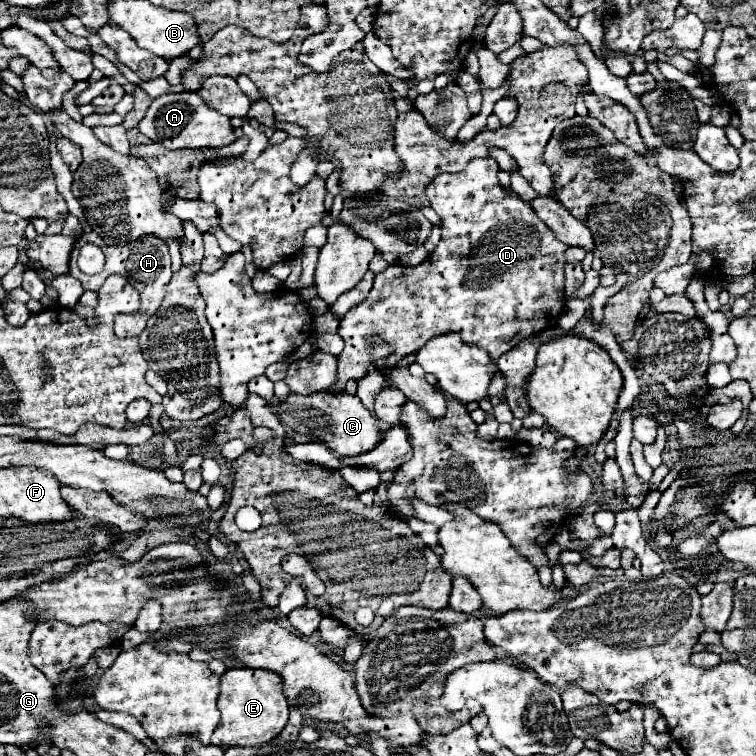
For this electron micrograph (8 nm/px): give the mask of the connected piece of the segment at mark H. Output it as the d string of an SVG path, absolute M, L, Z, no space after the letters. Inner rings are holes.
M83 233L77 243L75 243L75 249L71 253L71 275L75 279L79 279L83 283L85 289L89 291L97 291L105 279L111 275L111 273L123 273L127 279L131 279L133 287L143 293L143 301L145 303L151 303L151 309L143 307L141 311L145 313L145 319L151 317L155 313L155 309L159 307L159 303L163 301L163 295L165 295L165 285L171 281L171 257L169 257L169 247L159 241L157 237L143 237L143 239L137 239L137 241L131 241L127 245L119 245L119 247L109 247L109 245L103 245L101 239L95 235L95 233ZM85 243L97 243L103 251L105 251L105 257L107 257L107 263L105 263L105 271L103 273L97 273L97 275L85 275L77 269L77 255L79 255L79 245L85 245Z

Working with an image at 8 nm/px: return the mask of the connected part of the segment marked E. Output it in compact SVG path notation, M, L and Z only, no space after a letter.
M229 669L221 675L221 695L217 699L221 711L219 727L211 737L217 747L255 747L271 741L281 733L289 719L289 705L283 695L283 683L273 673L261 669Z

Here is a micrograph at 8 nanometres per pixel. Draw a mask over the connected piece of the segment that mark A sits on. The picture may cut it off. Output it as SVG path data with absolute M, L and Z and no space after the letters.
M167 93L157 97L147 109L145 117L139 123L139 131L167 149L203 149L203 147L225 147L231 145L237 137L231 127L231 117L215 113L197 93Z

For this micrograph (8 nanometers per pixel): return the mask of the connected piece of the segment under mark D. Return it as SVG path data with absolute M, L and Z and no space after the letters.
M473 159L461 173L443 173L427 187L429 205L443 221L441 241L421 265L389 265L383 273L377 273L367 299L341 319L337 335L345 341L345 349L337 357L337 379L329 387L331 393L341 393L349 379L363 377L365 365L373 363L371 343L375 337L381 337L391 349L395 349L395 355L389 357L387 365L393 365L415 349L419 351L429 339L443 333L459 333L465 343L487 349L491 359L497 361L517 345L511 341L523 341L557 325L565 307L563 267L567 247L555 239L551 229L537 217L529 203L523 203L499 185L497 173L499 167L495 159Z

